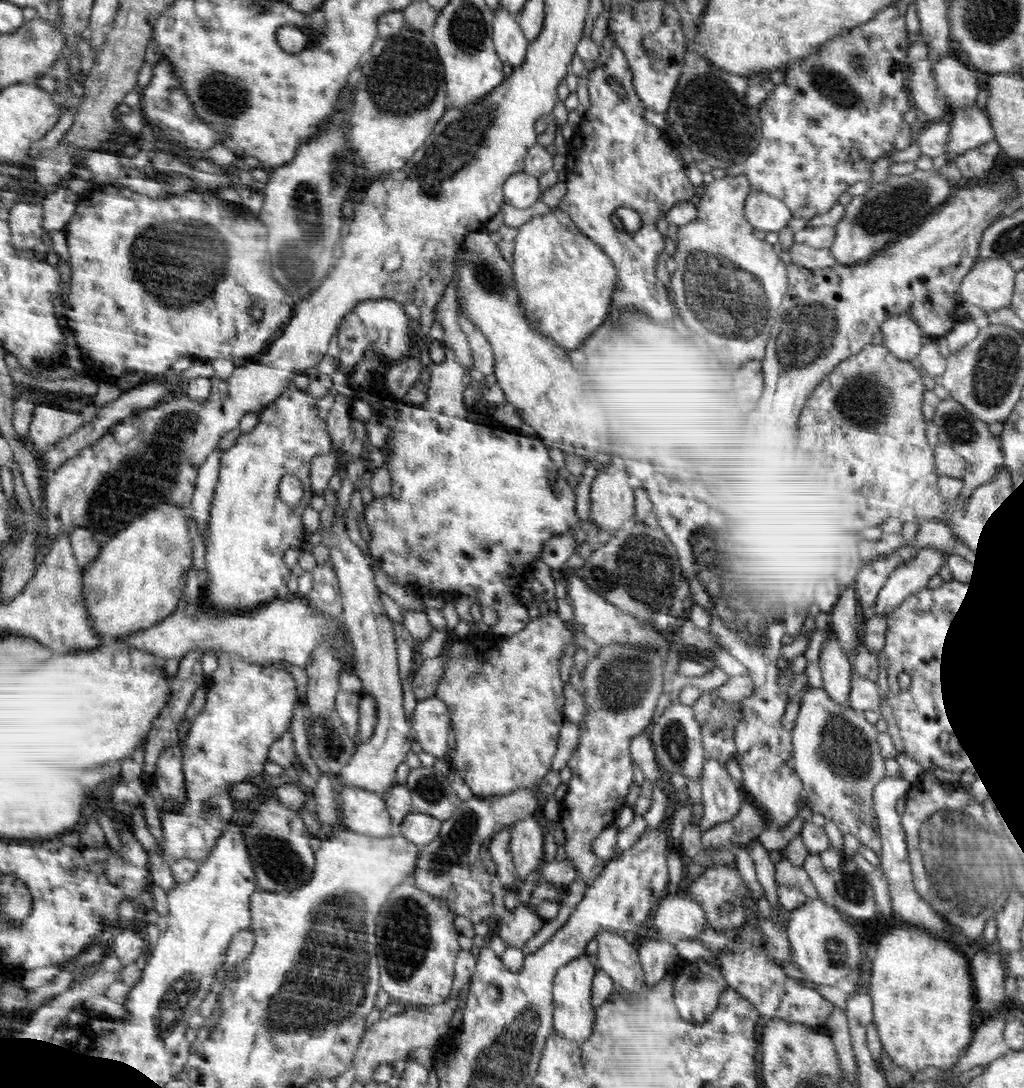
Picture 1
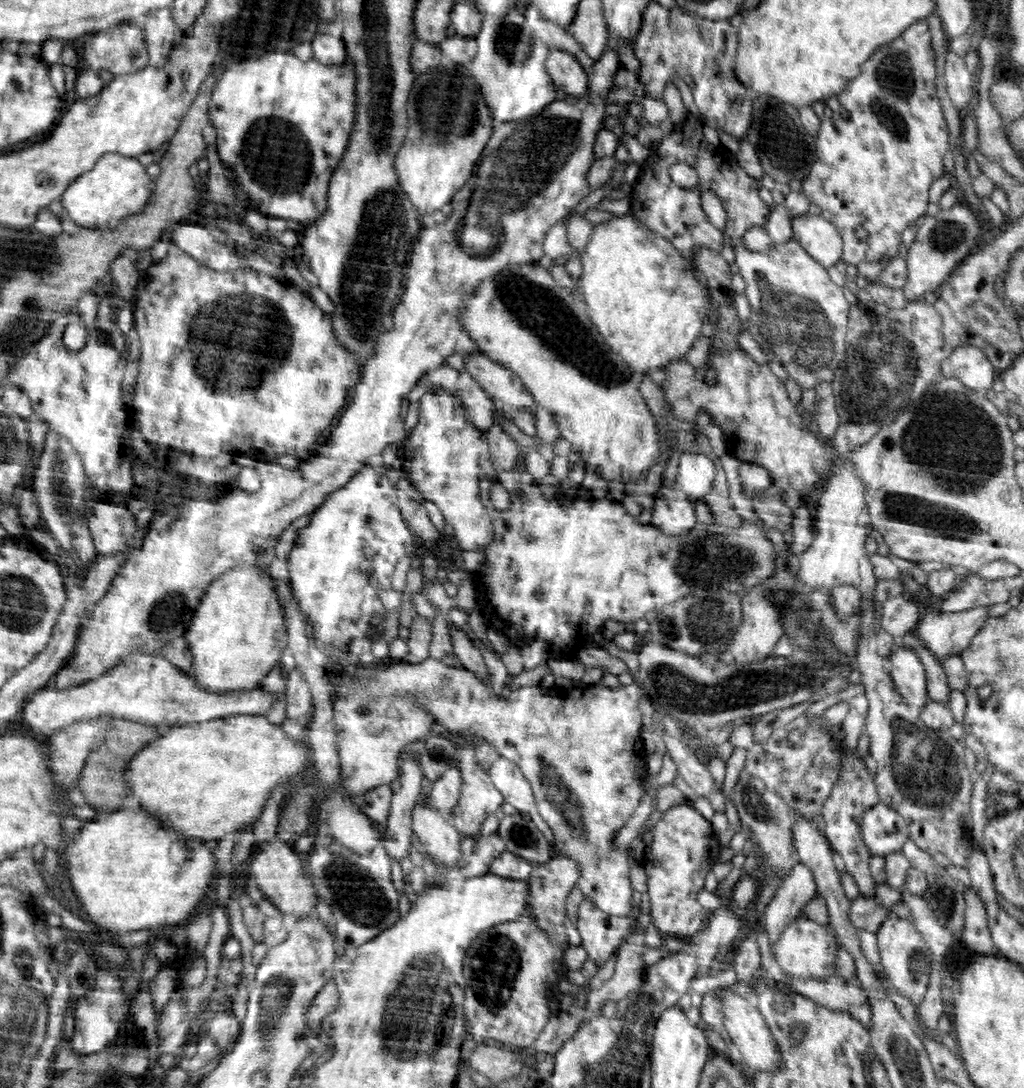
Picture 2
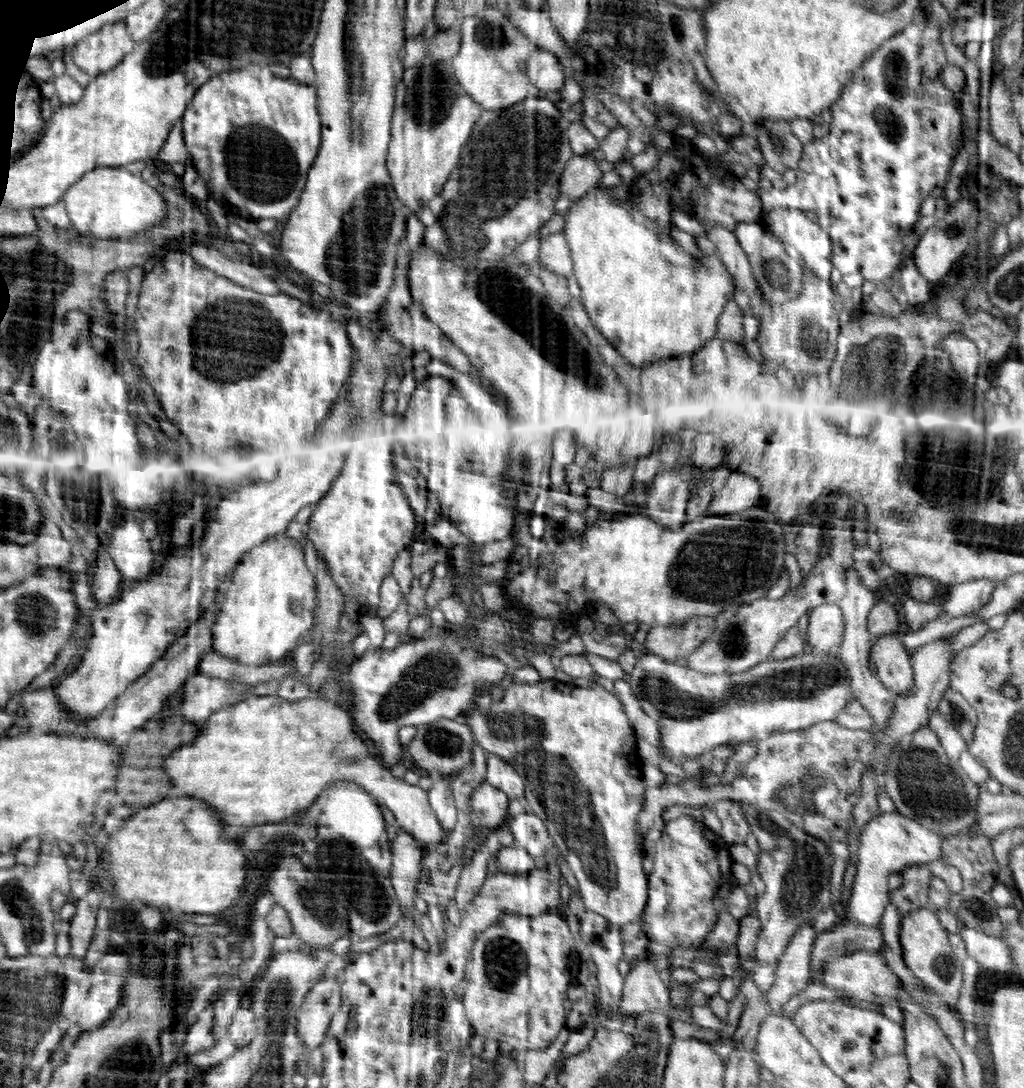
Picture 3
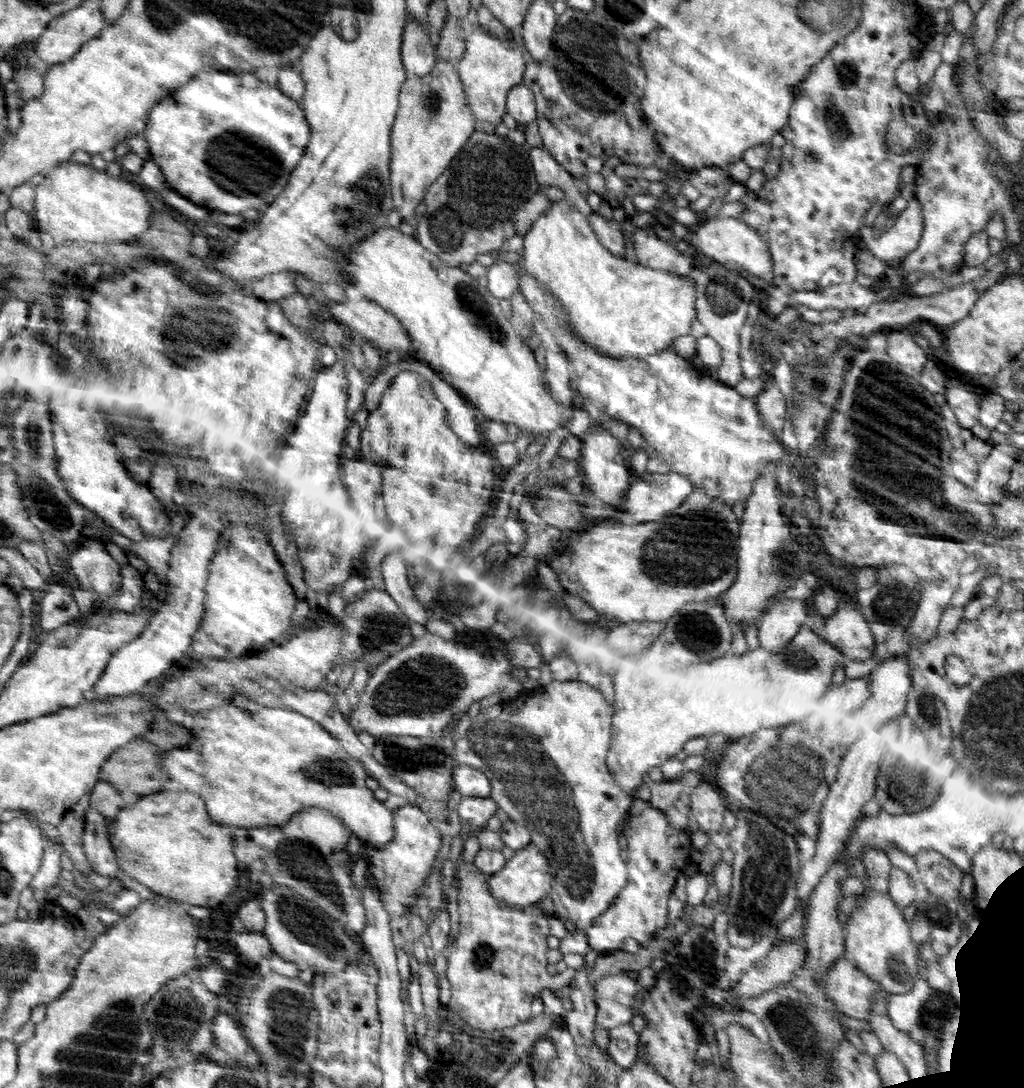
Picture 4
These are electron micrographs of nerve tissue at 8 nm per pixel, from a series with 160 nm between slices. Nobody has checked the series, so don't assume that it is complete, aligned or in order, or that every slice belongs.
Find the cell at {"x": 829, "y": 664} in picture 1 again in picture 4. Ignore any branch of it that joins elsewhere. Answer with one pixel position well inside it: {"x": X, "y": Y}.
{"x": 847, "y": 629}

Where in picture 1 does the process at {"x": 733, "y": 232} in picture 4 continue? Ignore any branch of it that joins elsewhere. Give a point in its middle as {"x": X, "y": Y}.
{"x": 766, "y": 213}

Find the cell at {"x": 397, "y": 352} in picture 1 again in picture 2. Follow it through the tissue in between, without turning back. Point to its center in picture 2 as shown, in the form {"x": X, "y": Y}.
{"x": 481, "y": 410}

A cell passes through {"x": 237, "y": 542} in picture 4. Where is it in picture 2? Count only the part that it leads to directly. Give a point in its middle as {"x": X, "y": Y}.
{"x": 237, "y": 636}

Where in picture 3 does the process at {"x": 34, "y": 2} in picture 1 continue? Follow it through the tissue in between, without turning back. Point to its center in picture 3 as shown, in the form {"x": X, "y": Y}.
{"x": 105, "y": 50}

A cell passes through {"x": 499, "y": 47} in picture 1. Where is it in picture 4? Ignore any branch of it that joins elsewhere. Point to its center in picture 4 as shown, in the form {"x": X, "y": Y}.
{"x": 522, "y": 105}

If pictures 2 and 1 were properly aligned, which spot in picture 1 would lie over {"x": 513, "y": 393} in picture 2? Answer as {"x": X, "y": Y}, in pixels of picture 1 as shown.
{"x": 448, "y": 330}

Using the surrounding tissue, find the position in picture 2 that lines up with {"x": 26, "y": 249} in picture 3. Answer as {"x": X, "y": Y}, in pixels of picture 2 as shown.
{"x": 36, "y": 241}

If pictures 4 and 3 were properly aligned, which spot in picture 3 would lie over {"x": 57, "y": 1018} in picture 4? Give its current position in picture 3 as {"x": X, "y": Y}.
{"x": 83, "y": 1045}

